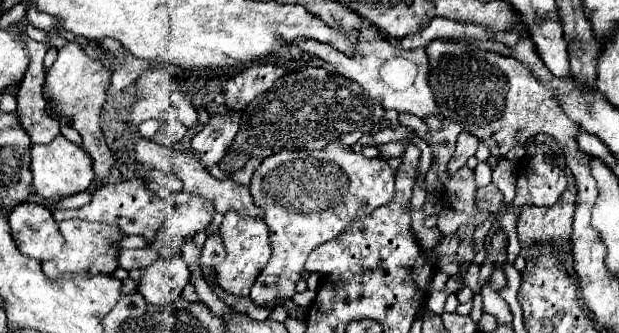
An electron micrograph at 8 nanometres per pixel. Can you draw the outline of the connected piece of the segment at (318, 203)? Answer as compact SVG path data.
M329 142L319 152L293 152L285 150L265 158L259 168L253 172L249 184L251 196L257 206L265 210L265 224L269 226L269 240L271 240L271 260L263 268L261 276L253 284L251 300L257 306L275 306L275 298L293 298L295 284L301 278L305 260L313 248L323 242L329 242L341 234L351 220L371 214L375 208L387 204L395 192L395 174L387 162L381 158L365 158L361 152L353 152L339 142Z

